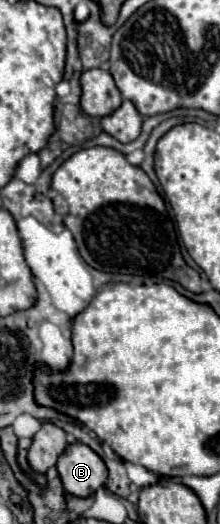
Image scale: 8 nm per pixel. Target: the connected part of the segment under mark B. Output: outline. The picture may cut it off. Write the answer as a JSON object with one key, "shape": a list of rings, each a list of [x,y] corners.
{"shape":[[[69,444],[57,460],[57,472],[67,494],[77,498],[93,496],[107,480],[103,460],[85,444]]]}

